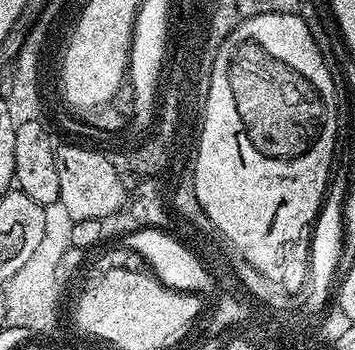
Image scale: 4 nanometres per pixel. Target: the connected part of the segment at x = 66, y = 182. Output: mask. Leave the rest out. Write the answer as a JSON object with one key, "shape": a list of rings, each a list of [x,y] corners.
{"shape":[[[68,144],[65,146],[65,148],[62,148],[62,146],[56,148],[56,165],[58,166],[58,186],[60,187],[60,198],[59,201],[62,204],[62,206],[65,207],[65,211],[67,214],[69,214],[69,219],[71,219],[73,222],[82,220],[82,219],[98,219],[103,221],[106,216],[112,216],[115,214],[116,211],[119,210],[120,207],[125,207],[126,204],[126,193],[123,188],[123,182],[121,179],[121,175],[119,172],[117,172],[114,165],[111,164],[111,162],[108,160],[107,155],[102,151],[95,152],[92,148],[75,148],[74,145]]]}

